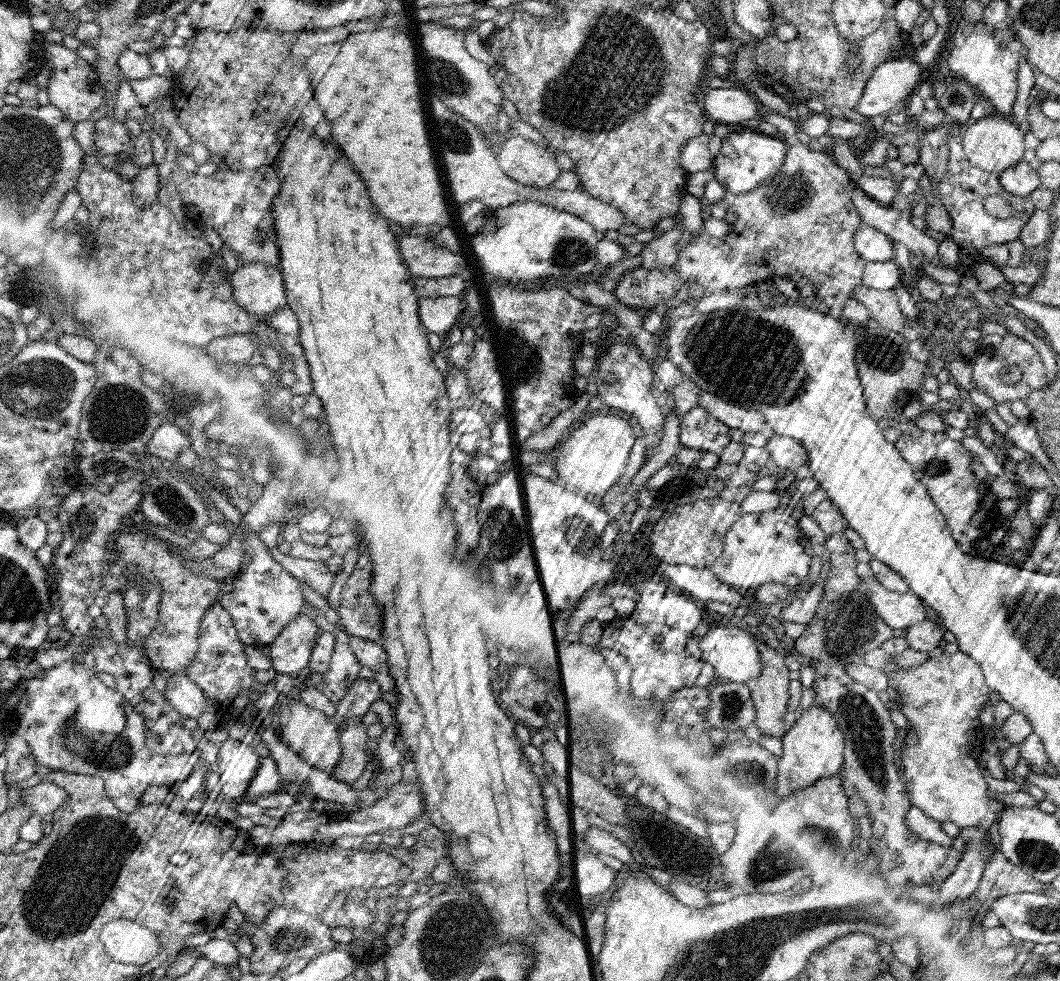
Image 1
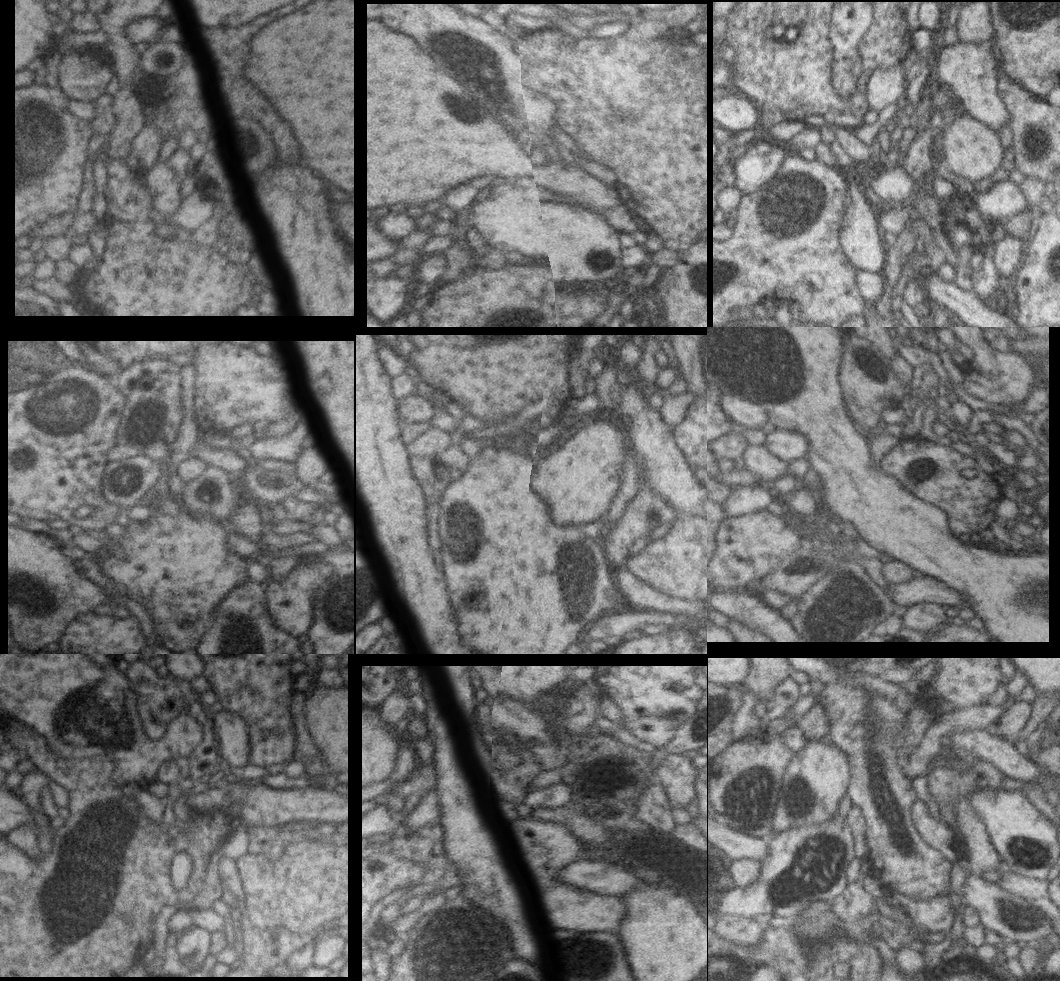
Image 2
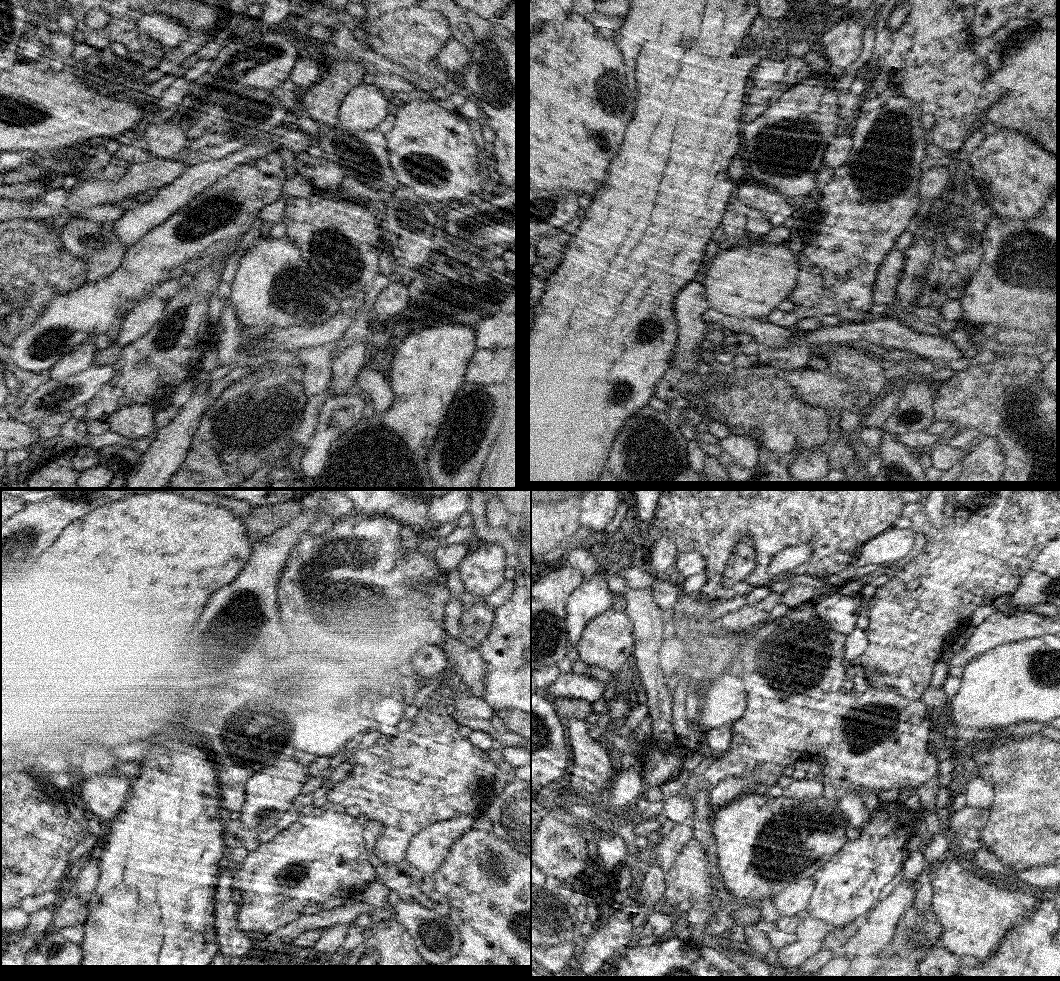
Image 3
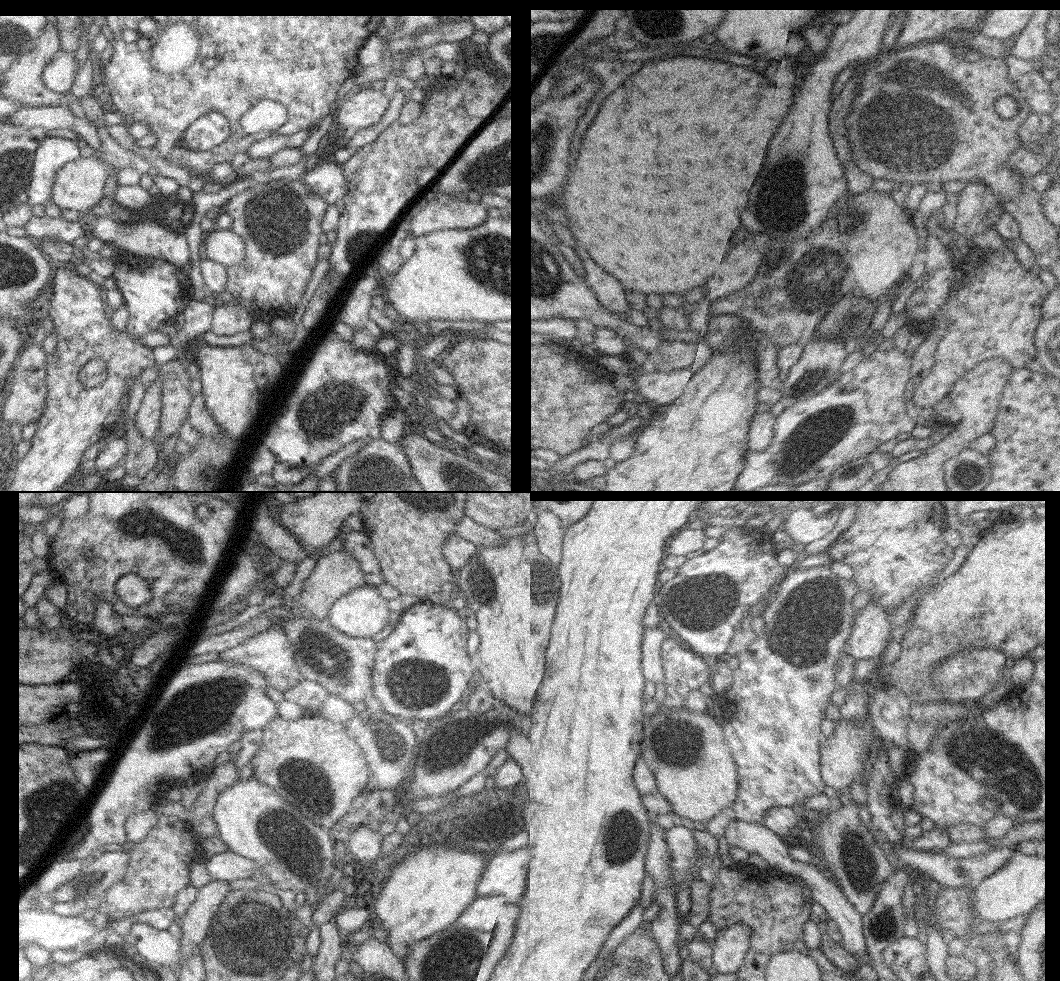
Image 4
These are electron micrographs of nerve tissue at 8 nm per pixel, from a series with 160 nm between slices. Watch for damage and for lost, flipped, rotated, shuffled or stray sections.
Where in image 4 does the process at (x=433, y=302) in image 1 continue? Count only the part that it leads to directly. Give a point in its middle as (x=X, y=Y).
(x=666, y=389)

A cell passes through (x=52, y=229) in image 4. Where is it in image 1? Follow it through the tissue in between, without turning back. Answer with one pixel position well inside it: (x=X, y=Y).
(x=1021, y=180)

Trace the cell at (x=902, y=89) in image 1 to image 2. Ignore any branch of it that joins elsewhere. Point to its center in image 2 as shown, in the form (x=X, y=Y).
(x=883, y=87)

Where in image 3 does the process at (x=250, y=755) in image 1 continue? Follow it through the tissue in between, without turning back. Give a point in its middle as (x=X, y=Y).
(x=889, y=273)

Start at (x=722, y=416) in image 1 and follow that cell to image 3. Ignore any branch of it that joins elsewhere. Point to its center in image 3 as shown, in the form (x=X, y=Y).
(x=793, y=900)

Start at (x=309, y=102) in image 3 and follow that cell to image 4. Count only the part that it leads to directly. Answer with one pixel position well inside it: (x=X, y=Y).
(x=338, y=574)

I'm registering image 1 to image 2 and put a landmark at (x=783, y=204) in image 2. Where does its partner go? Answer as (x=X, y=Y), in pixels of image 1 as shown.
(x=773, y=196)

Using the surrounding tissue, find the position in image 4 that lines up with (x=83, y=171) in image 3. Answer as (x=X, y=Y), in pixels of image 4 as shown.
(x=75, y=707)

